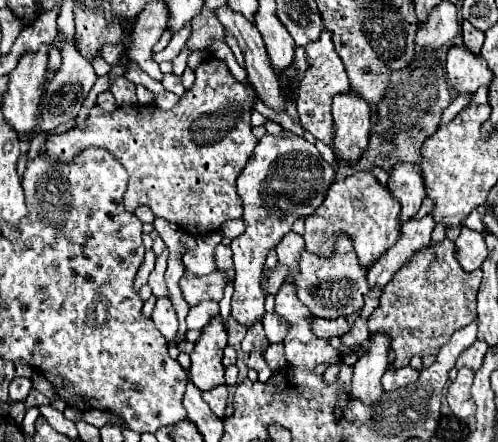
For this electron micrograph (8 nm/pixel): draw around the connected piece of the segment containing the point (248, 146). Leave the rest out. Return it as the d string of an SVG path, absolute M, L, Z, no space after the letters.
M210 57L196 67L196 81L190 91L180 97L180 103L170 111L158 107L138 105L138 107L118 107L116 111L104 111L98 105L90 109L90 117L84 125L70 129L60 135L50 135L46 141L46 155L52 161L72 161L80 151L96 145L110 151L128 171L130 181L124 193L126 211L134 213L138 205L148 205L156 217L180 225L188 235L202 237L210 231L218 231L224 221L240 219L242 205L236 193L236 177L244 169L248 157L252 155L258 139L252 135L250 111L256 101L256 93L250 85L238 83L228 67Z

